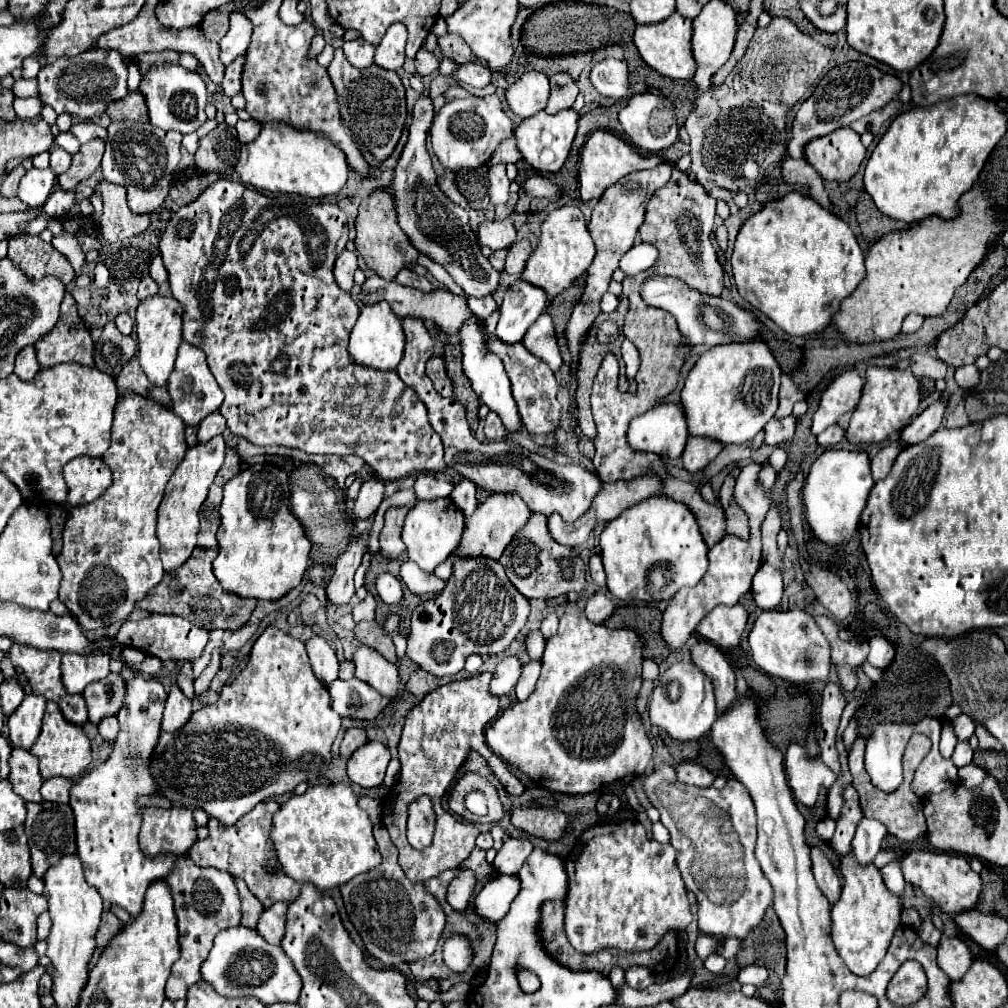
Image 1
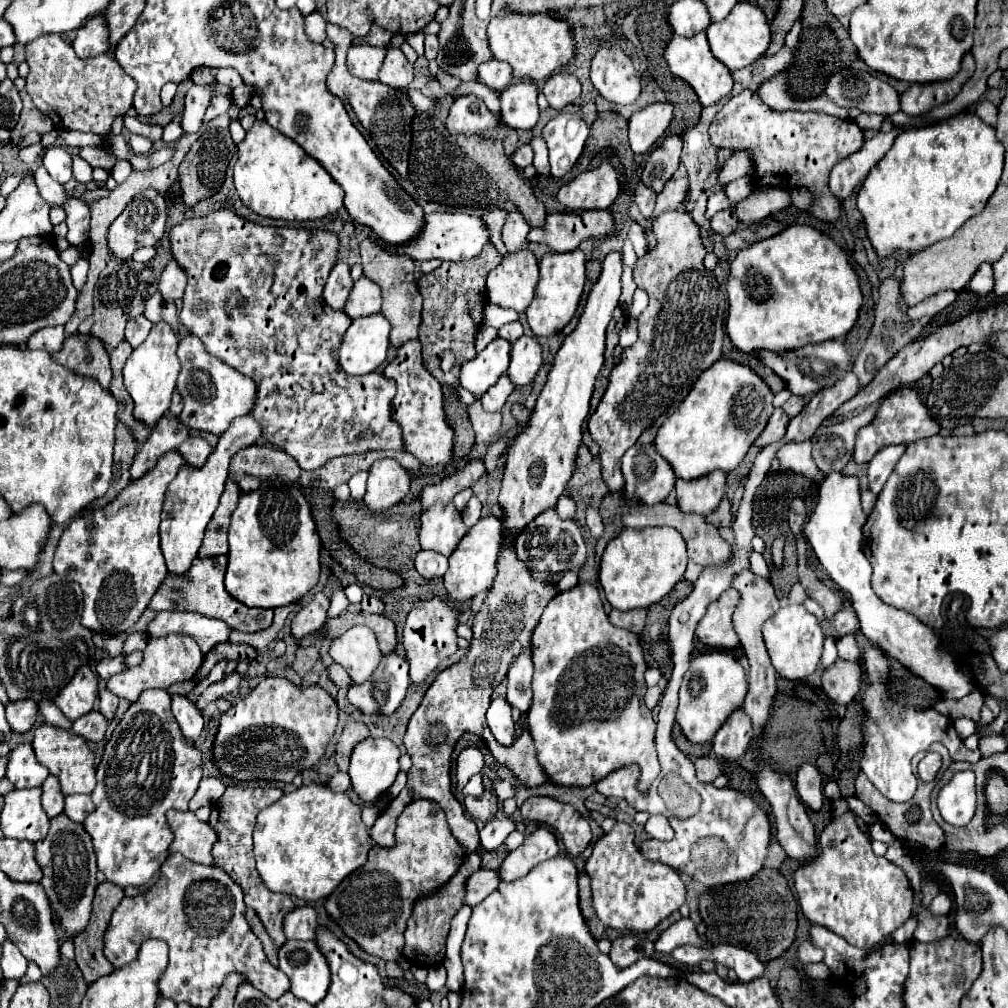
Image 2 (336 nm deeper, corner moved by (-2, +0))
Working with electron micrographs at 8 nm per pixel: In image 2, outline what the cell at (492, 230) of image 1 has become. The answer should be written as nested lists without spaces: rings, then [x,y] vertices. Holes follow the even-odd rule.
[[[431,213],[425,215],[425,223],[417,237],[413,237],[407,243],[401,245],[391,245],[387,241],[377,239],[377,243],[397,255],[407,255],[413,261],[429,261],[429,259],[441,259],[441,261],[463,261],[471,259],[481,253],[481,247],[489,243],[489,231],[481,223],[479,217],[465,215],[465,213]]]

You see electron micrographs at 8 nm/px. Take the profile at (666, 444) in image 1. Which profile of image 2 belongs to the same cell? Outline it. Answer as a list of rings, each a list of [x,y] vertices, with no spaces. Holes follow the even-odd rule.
[[[633,445],[623,455],[623,497],[629,503],[655,505],[663,503],[671,489],[675,487],[673,469],[659,459],[655,447],[651,445]]]

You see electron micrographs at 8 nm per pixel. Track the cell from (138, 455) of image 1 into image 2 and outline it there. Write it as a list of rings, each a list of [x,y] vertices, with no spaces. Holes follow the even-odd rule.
[[[177,451],[161,457],[153,471],[131,481],[109,505],[75,519],[61,535],[55,551],[55,573],[67,575],[83,589],[81,625],[103,635],[127,633],[147,609],[151,597],[167,575],[159,547],[159,523],[163,497],[181,469],[183,459]]]

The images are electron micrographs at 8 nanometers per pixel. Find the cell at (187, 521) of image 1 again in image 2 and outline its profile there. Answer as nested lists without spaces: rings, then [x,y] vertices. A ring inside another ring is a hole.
[[[245,415],[241,419],[235,419],[231,423],[231,427],[221,435],[219,445],[215,447],[215,451],[207,459],[205,467],[195,469],[195,467],[183,465],[181,471],[177,473],[177,477],[169,483],[167,493],[165,493],[163,513],[161,513],[161,551],[165,555],[169,573],[181,575],[191,567],[191,561],[197,557],[197,551],[201,547],[205,527],[219,505],[219,497],[223,493],[227,473],[229,473],[227,471],[229,459],[239,449],[261,441],[261,437],[263,437],[263,429],[253,415]]]

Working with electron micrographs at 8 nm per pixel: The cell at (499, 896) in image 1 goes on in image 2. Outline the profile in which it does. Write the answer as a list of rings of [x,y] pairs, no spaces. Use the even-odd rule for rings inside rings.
[[[461,907],[459,913],[453,917],[451,931],[447,937],[447,951],[445,951],[445,969],[447,969],[447,989],[461,991],[463,987],[463,965],[461,965],[461,943],[465,937],[467,921],[471,915],[471,907]]]

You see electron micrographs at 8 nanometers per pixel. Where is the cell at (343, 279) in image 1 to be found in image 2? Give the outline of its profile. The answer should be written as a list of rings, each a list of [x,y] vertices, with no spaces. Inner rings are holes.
[[[337,263],[331,269],[331,275],[329,275],[329,279],[325,283],[325,289],[323,289],[325,305],[329,305],[331,309],[343,309],[351,287],[353,287],[353,279],[349,275],[349,265]]]

